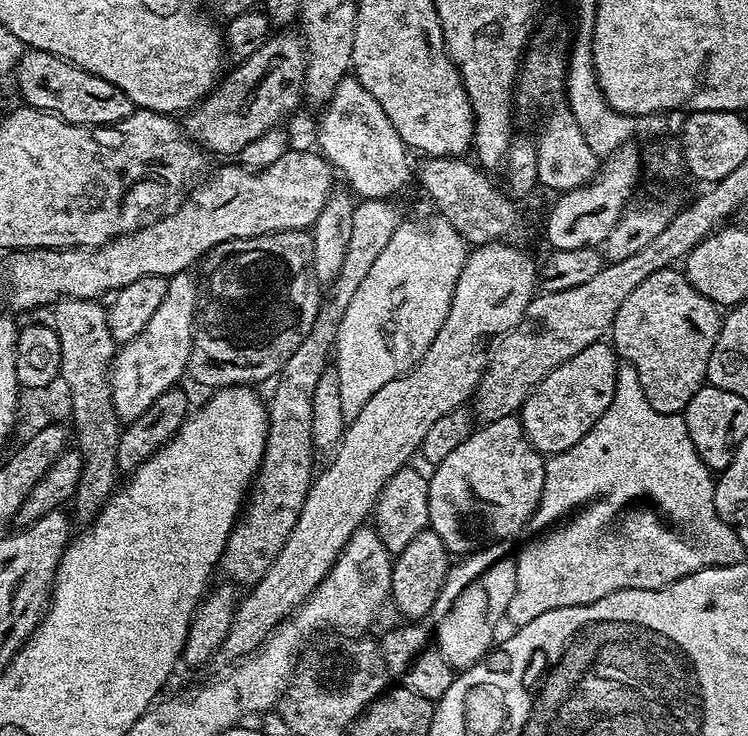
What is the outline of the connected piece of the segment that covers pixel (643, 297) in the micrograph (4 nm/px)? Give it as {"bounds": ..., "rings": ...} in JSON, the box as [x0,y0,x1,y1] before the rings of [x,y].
{"bounds":[610,268,721,414],"rings":[[[664,268],[634,286],[612,323],[610,343],[623,363],[638,370],[644,397],[662,414],[680,414],[708,378],[710,350],[720,333],[721,309],[698,294],[683,271]]]}

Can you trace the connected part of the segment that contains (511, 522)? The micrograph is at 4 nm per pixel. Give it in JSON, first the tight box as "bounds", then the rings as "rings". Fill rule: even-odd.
{"bounds":[428,415,545,558],"rings":[[[519,415],[487,421],[477,427],[451,454],[446,454],[428,476],[428,523],[431,531],[442,538],[446,550],[463,558],[493,542],[508,542],[511,536],[529,527],[542,498],[545,457],[528,441]]]}

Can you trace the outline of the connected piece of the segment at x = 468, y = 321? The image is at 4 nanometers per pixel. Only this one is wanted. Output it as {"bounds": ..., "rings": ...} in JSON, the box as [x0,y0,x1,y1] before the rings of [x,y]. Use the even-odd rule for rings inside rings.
{"bounds":[223,242,538,658],"rings":[[[503,242],[483,244],[480,247],[473,247],[468,253],[468,258],[462,266],[462,274],[458,276],[458,286],[454,288],[454,298],[450,302],[450,314],[446,316],[446,322],[442,324],[442,330],[438,330],[438,334],[434,338],[434,342],[430,342],[430,350],[426,350],[426,354],[421,356],[412,369],[405,375],[400,376],[394,382],[386,382],[386,386],[382,386],[382,390],[378,390],[378,394],[374,394],[374,398],[370,398],[370,402],[366,402],[366,406],[362,406],[361,413],[358,418],[347,421],[344,429],[344,437],[341,438],[339,444],[334,450],[334,455],[331,457],[332,465],[325,472],[317,471],[315,473],[310,490],[306,494],[306,502],[302,506],[302,514],[298,514],[298,522],[294,522],[294,530],[290,530],[290,538],[286,538],[286,546],[282,546],[282,550],[278,550],[278,558],[274,558],[274,562],[270,562],[270,570],[266,570],[266,574],[258,581],[257,584],[251,585],[248,597],[239,601],[235,616],[232,617],[231,630],[228,632],[227,639],[224,640],[223,651],[229,652],[230,655],[236,656],[232,658],[243,658],[251,656],[261,644],[267,640],[268,635],[273,632],[283,620],[287,620],[297,608],[303,604],[304,599],[313,592],[314,589],[322,582],[322,578],[326,578],[326,574],[332,569],[332,564],[342,554],[342,550],[346,546],[346,542],[350,542],[350,538],[359,530],[365,527],[364,520],[373,515],[376,500],[380,496],[380,491],[386,486],[386,482],[390,482],[390,478],[394,478],[394,474],[402,467],[409,463],[408,460],[413,455],[419,453],[422,446],[422,438],[426,438],[427,431],[430,426],[434,426],[434,422],[438,422],[438,418],[442,418],[442,414],[450,414],[455,408],[464,408],[465,405],[475,397],[476,387],[480,385],[480,379],[484,373],[484,369],[488,366],[488,357],[490,345],[497,338],[505,336],[508,331],[514,326],[518,326],[518,322],[526,314],[526,310],[530,306],[532,297],[538,292],[538,264],[537,261],[532,261],[530,257],[524,253],[523,247],[507,244]]]}

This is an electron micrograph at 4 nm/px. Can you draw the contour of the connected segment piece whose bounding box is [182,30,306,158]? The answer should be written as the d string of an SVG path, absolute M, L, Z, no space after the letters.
M284 30L279 34L269 35L261 48L254 50L250 58L239 61L235 65L236 69L229 76L227 73L219 81L218 86L213 88L191 112L183 117L182 128L195 144L199 144L209 153L217 152L220 156L228 156L224 158L235 157L243 148L250 146L254 138L262 138L262 134L266 134L271 128L283 125L299 109L296 107L302 104L304 95L306 53L303 39L299 35L291 36L290 32Z

